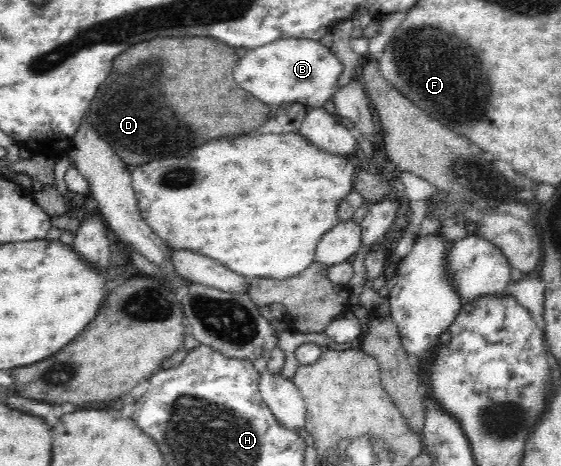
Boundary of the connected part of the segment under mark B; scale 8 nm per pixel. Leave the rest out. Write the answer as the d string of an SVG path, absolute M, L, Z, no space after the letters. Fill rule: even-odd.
M282 39L246 51L234 67L234 83L266 105L302 104L309 108L323 107L326 100L339 93L336 85L343 64L319 41Z

